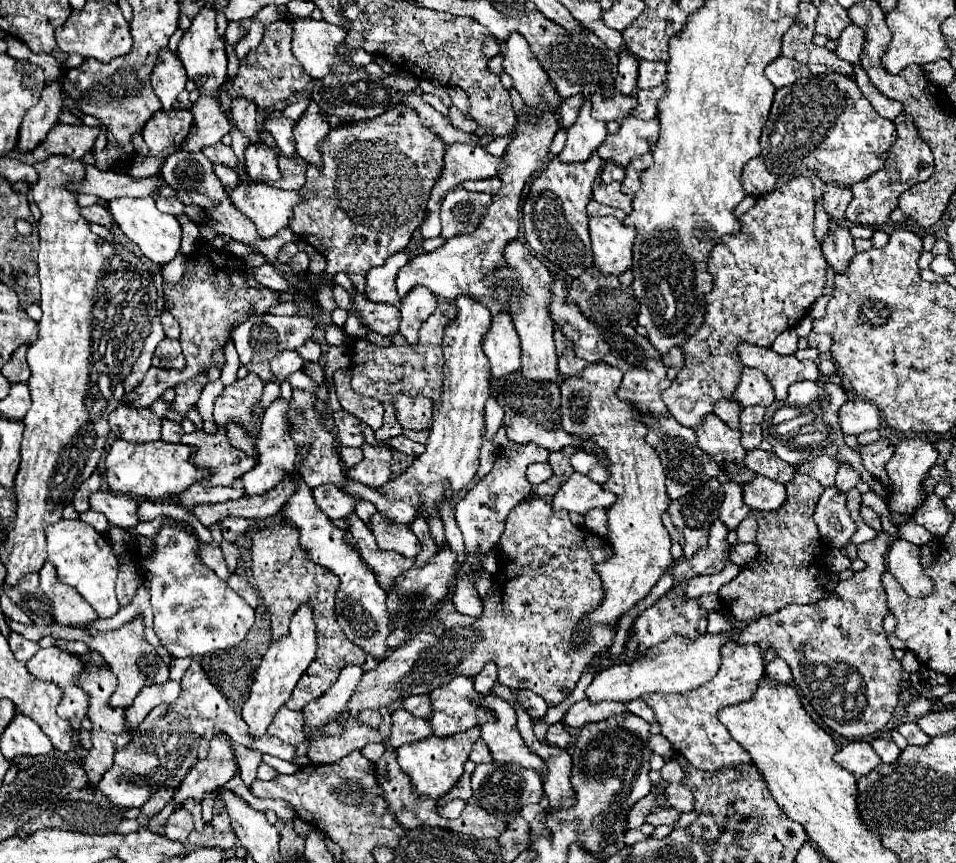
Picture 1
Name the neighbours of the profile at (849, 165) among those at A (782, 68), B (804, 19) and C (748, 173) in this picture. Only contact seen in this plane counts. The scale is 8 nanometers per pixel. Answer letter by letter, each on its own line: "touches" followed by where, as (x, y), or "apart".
A: touches (793, 82)
B: touches (833, 72)
C: touches (768, 166)

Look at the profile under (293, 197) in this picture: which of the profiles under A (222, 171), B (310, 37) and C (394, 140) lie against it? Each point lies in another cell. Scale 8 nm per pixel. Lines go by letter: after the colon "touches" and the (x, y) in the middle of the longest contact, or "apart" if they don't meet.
A: touches (233, 186)
B: apart
C: touches (293, 208)

